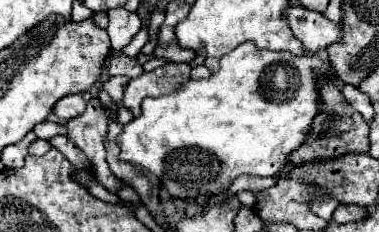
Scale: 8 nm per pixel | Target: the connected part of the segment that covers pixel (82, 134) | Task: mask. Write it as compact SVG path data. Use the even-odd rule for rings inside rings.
M90 99L86 103L86 111L80 117L74 117L66 123L68 127L68 139L74 141L74 145L78 149L82 149L82 153L90 159L92 163L92 171L94 171L94 179L98 183L102 183L108 191L118 189L120 185L124 185L122 181L118 181L106 163L106 149L104 149L104 137L108 131L108 113L102 107L102 103L98 99Z

